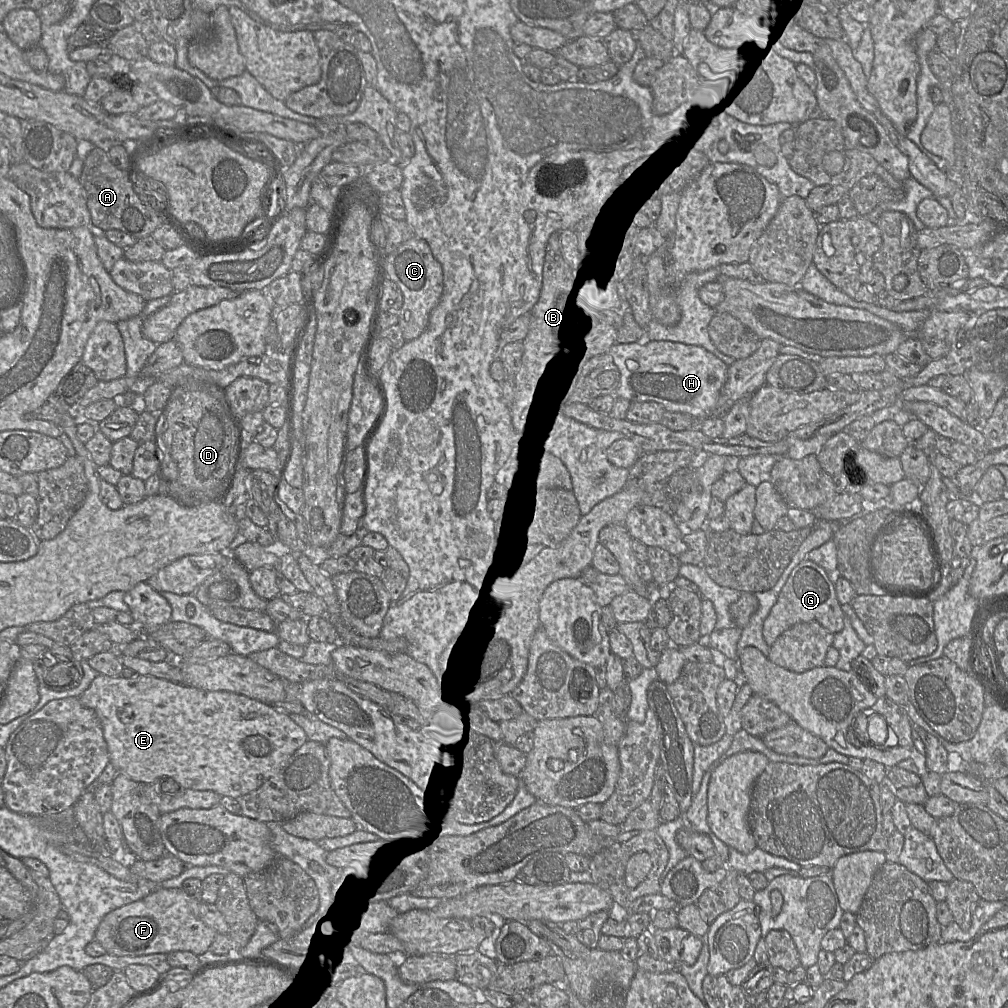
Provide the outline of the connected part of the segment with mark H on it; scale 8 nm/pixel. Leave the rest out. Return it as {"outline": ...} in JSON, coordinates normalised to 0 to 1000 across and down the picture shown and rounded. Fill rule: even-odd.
{"outline":[[[632,338],[628,340],[607,340],[600,347],[614,368],[610,395],[619,395],[625,399],[649,398],[663,409],[676,409],[695,418],[708,412],[715,386],[720,376],[722,362],[695,343],[666,338]],[[621,357],[629,358],[629,366],[621,364]]]}

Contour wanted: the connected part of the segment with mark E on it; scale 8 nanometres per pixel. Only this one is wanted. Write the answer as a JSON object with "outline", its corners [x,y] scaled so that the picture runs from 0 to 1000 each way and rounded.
{"outline":[[[98,668],[77,692],[82,700],[93,704],[99,714],[102,730],[107,740],[109,757],[117,767],[121,767],[138,777],[152,777],[160,772],[171,772],[182,783],[210,784],[219,790],[238,792],[254,784],[264,774],[275,768],[289,749],[306,734],[303,725],[289,713],[287,708],[269,699],[240,688],[228,686],[201,685],[151,670],[136,669],[131,673],[124,673]]]}

